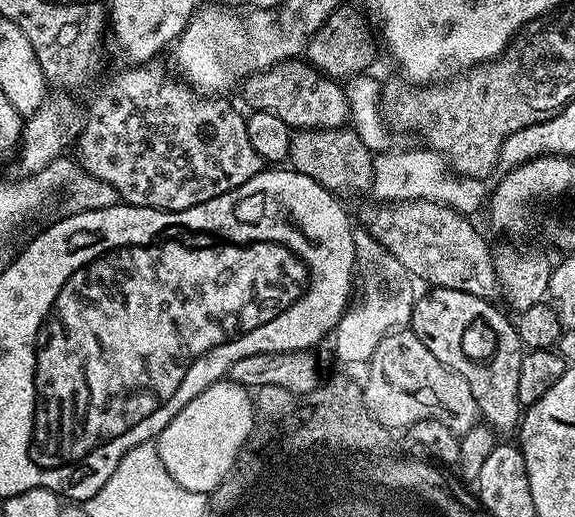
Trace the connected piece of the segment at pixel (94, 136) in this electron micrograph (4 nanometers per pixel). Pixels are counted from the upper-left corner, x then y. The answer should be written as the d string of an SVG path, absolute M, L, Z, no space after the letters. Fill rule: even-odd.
M151 61L148 63L143 63L141 65L135 66L133 69L126 69L130 71L126 71L122 75L122 79L114 79L110 84L107 85L106 88L103 89L102 92L98 95L98 100L95 101L94 104L91 105L90 108L85 108L84 111L84 122L82 125L82 134L78 136L76 140L76 148L78 147L78 159L77 162L80 164L82 170L86 171L92 177L96 177L100 181L106 181L108 185L112 185L112 189L116 189L116 193L118 194L119 200L124 203L130 204L132 207L159 207L161 211L183 211L184 209L192 209L192 205L200 205L204 201L212 201L212 197L220 197L224 193L228 193L232 189L236 189L240 185L244 185L248 180L252 177L256 177L259 175L262 170L264 170L264 164L262 158L260 157L260 153L256 153L256 149L252 149L252 141L248 141L248 129L246 128L245 118L240 114L237 115L236 112L233 111L232 108L229 107L228 104L225 103L225 98L222 97L199 97L194 88L187 85L185 82L177 81L178 83L173 83L172 80L166 76L166 71L161 67L158 61Z

